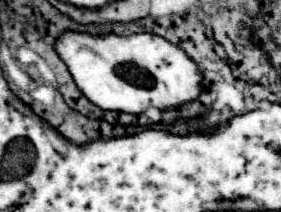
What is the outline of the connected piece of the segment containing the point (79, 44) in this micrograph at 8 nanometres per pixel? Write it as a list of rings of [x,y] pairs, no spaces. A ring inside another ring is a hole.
[[[65,33],[55,43],[57,53],[69,67],[81,93],[105,111],[145,113],[149,107],[179,109],[203,93],[203,71],[177,45],[151,33],[91,37],[87,33]]]

